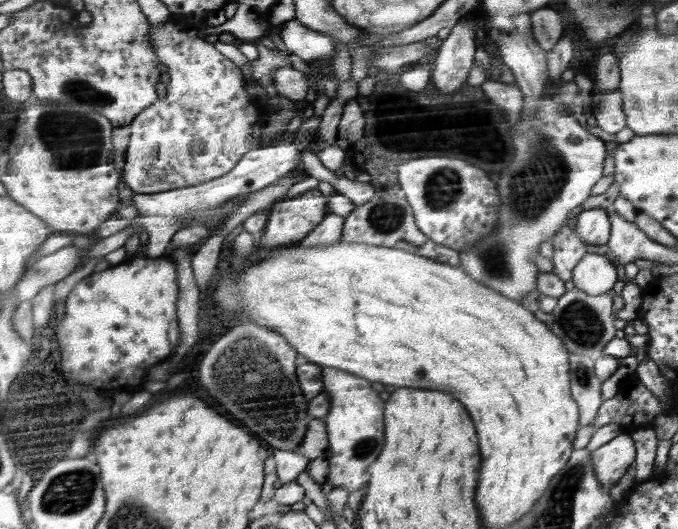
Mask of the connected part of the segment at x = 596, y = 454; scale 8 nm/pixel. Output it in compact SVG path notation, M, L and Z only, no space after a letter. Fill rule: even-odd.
M624 431L592 452L592 463L602 488L608 490L618 484L635 462L636 454L638 450L630 431Z

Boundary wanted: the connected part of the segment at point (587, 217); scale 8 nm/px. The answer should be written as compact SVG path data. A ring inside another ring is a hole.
M602 208L584 209L578 212L575 233L584 244L602 246L611 236L610 212Z

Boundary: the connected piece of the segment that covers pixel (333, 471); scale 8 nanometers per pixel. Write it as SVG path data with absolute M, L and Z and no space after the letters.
M322 368L322 382L323 392L330 399L330 412L324 418L329 440L325 454L329 464L326 482L349 493L364 489L370 480L370 464L384 446L384 398L372 390L368 380L336 368Z

